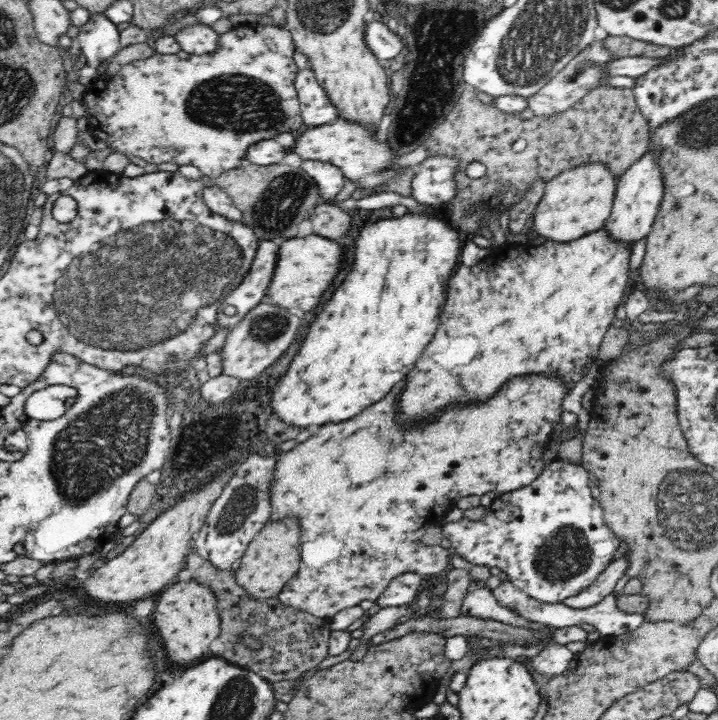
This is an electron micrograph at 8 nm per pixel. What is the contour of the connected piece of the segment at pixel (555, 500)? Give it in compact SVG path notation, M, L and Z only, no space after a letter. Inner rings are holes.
M555 458L544 465L540 476L538 476L532 483L523 486L522 488L502 493L499 497L496 497L486 508L482 519L472 521L467 517L462 517L458 522L443 522L443 525L441 525L443 535L450 540L455 554L462 556L462 558L464 558L466 562L469 562L469 564L473 566L488 566L489 568L497 566L502 572L506 572L508 580L512 582L516 588L525 592L530 598L550 604L562 603L564 599L576 596L580 591L583 591L584 588L589 587L590 584L594 583L598 578L598 575L600 575L601 572L604 572L606 567L609 566L611 562L610 560L612 556L614 556L614 552L616 552L618 546L620 546L621 540L605 525L601 504L590 495L591 488L588 486L590 480L593 480L592 475L581 463L572 464L568 463L565 459Z

